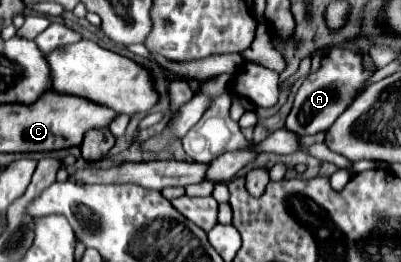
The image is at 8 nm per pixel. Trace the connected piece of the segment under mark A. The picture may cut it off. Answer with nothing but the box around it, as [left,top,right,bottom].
[286,50,370,136]

